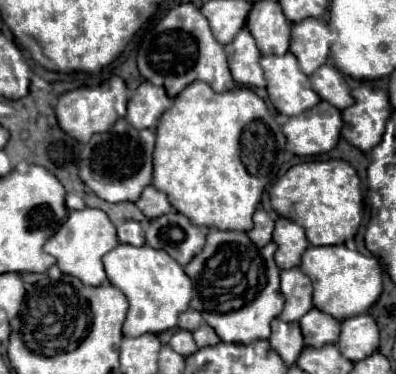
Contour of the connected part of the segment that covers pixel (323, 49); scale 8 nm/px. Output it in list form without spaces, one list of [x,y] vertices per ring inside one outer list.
[[[304,19],[292,25],[290,51],[296,55],[302,71],[312,75],[320,65],[326,63],[330,53],[332,33],[320,19]]]

